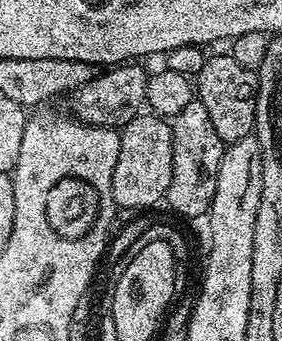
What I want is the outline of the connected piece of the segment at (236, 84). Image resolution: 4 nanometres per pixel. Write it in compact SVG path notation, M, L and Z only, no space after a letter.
M231 54L213 57L210 55L195 76L195 96L203 102L203 107L215 126L215 134L219 134L226 146L254 135L257 126L257 74L254 69L239 66L239 62L235 62Z

